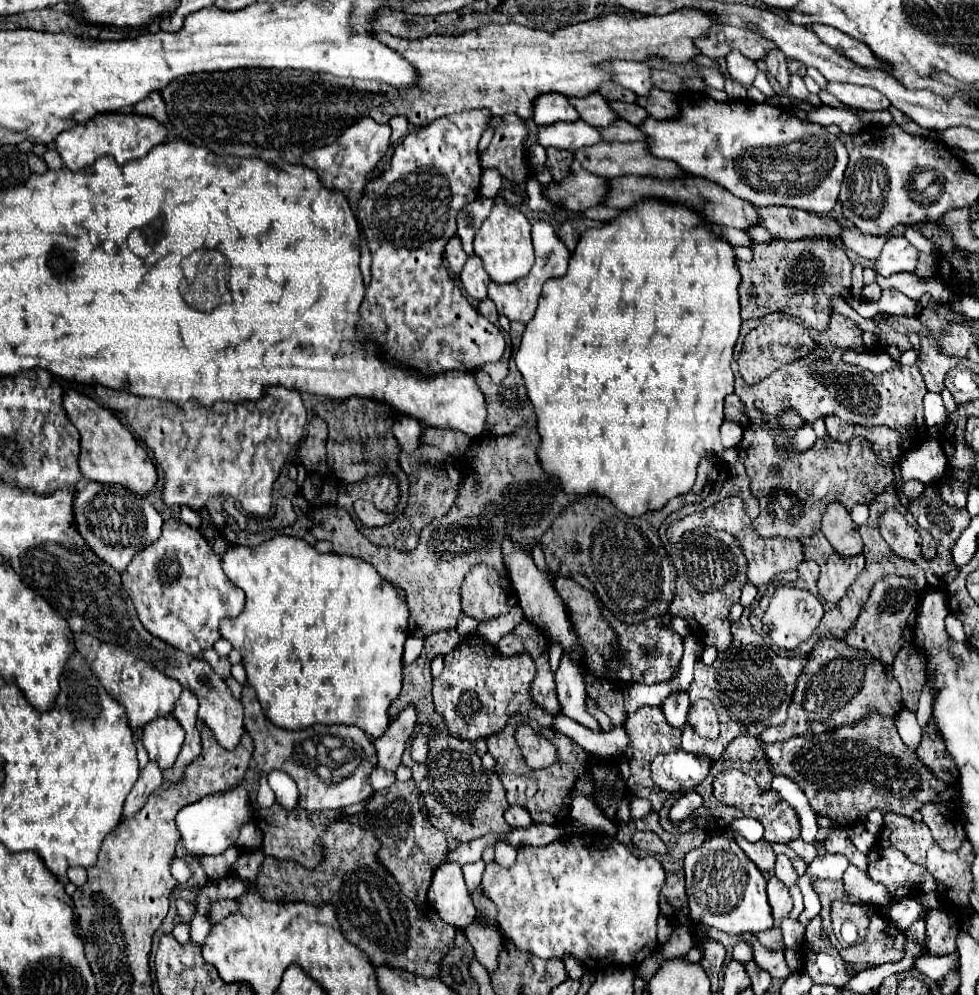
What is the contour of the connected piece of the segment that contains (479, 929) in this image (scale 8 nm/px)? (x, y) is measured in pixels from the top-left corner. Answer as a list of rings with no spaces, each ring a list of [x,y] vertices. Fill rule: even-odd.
[[[475,922],[463,930],[475,950],[475,958],[487,968],[493,970],[497,966],[497,952],[501,948],[501,934],[493,924]]]

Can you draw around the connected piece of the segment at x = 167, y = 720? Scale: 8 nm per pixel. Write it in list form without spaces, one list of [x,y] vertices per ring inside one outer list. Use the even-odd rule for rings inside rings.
[[[173,716],[157,718],[149,722],[143,730],[143,746],[151,762],[157,762],[161,770],[167,770],[175,764],[179,750],[185,740],[185,730]]]

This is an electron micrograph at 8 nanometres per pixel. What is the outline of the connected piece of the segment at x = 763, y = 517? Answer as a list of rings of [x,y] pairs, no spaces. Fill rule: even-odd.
[[[745,434],[743,440],[737,446],[739,456],[743,458],[747,476],[751,478],[753,496],[759,500],[761,514],[753,520],[753,528],[761,538],[803,538],[813,536],[821,528],[821,518],[825,514],[825,508],[833,502],[843,504],[847,510],[853,508],[857,502],[869,504],[877,494],[881,494],[891,482],[893,482],[893,470],[889,466],[883,466],[877,456],[871,450],[871,444],[867,438],[851,438],[851,442],[839,442],[839,440],[817,440],[813,448],[799,454],[795,460],[783,460],[773,446],[773,440],[763,440],[763,434]],[[771,468],[779,468],[779,476],[771,474]]]

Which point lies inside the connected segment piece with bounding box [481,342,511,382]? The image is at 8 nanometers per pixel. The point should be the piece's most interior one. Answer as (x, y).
(498, 370)

